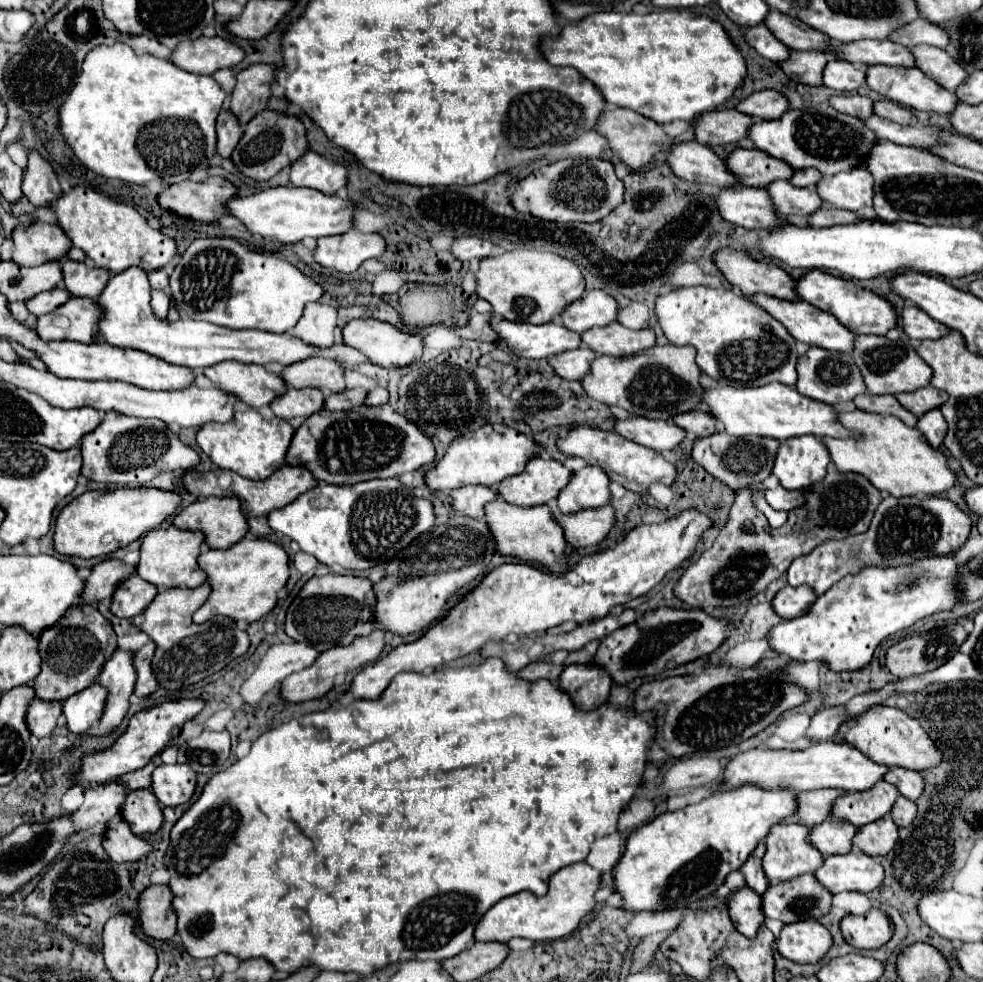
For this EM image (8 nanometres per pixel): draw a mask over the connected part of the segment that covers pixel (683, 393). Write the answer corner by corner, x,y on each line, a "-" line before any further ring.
654,346
644,352
626,358
614,356
598,356
590,372
580,380
586,394
598,402
608,406
620,406
634,416
644,418
660,418
670,420
676,414
700,410
700,392
702,386
698,382
700,368
694,362
696,350
692,346

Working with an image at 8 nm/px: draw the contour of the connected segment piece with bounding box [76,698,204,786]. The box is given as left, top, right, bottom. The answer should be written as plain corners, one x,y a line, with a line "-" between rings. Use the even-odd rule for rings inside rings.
182,698
182,700
172,700
172,702
164,702
158,706
152,706
148,710
142,710
138,714
134,714
128,722
126,732
114,742
112,748
108,748
106,752
96,752
96,754
88,754
82,760
82,770
76,774
76,784
80,786
88,786
90,782
104,782
104,780
112,780
116,776
122,776
126,772
132,770
140,770
144,768
156,754
162,752
162,748
166,748
174,738
180,736
182,726
192,720
194,716
198,716
204,708
204,700
200,698

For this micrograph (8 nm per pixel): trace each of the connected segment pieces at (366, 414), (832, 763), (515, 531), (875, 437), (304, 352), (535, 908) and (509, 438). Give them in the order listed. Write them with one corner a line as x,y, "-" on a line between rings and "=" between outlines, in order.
388,404
356,406
346,412
320,410
296,428
286,452
290,466
306,466
318,482
356,484
372,478
394,478
434,462
434,444
416,424
394,412
=
822,742
814,744
806,750
748,750
738,754
726,766
724,782
726,788
734,788
740,784
760,784
762,788
784,788
784,786
806,786
800,790
820,790
820,788
842,788
850,792
864,792
872,788
878,780
884,778
888,766
872,762
852,744
834,744
=
496,498
484,506
484,512
486,512
488,530
496,544
496,552
514,556
522,562
540,564
554,574
560,574
566,570
568,554
566,554
564,534
560,532
560,526
556,524
556,520
552,520
552,512
546,504
532,506
532,508
516,508
514,504
508,504
=
862,410
838,412
838,422
850,428
860,438
824,438
832,462
840,472
856,472
866,476
880,492
892,496
918,496
940,494
954,486
956,474
948,468
948,462
940,450
934,450
918,428
908,428
902,420
890,414
872,414
=
138,266
126,268
120,274
114,274
108,280
108,286
104,288
104,292
100,294
98,304
106,314
100,320
100,330
98,330
104,342
120,348
134,348
176,366
206,368
224,360
254,362
254,364
280,362
282,366
288,366
288,364
306,360
316,352
314,346
306,346
296,336
290,336
290,334
272,334
272,332
260,332
260,330
230,330
224,326
196,322
190,318
180,318
178,322
170,322
166,318
162,320
154,314
150,306
148,274
144,274
144,270
=
576,862
564,866
550,878
550,890
546,896
536,898
530,892
512,894
496,902
486,916
478,922
474,938
476,942
508,942
514,936
528,938
534,942
558,940
572,934
584,916
594,912
596,898
594,894
600,890
600,870
592,868
586,862
=
486,424
478,430
470,430
454,438
448,444
444,456
434,464
434,468
430,468
424,474
424,482
432,492
438,490
450,492
454,488
462,488
470,484
482,484
494,488
500,480
524,470
524,464
532,456
538,456
538,444
532,438
504,424

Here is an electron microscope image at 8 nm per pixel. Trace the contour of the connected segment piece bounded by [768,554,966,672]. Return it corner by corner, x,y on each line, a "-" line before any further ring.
944,554
944,556
928,556
922,560
914,560
914,564
906,564
898,568
868,566
862,568
858,574
848,574
842,580
838,580
828,592
818,596
818,600
804,616
784,620
776,628
772,628
772,632
768,634
772,648
780,654
782,652
788,654
792,660
824,660
836,672
860,670
872,660
874,650
884,638
910,628
912,624
916,624
918,620
934,612
952,610
962,602
964,596
958,586
958,572
964,564
966,562
956,560
956,554

